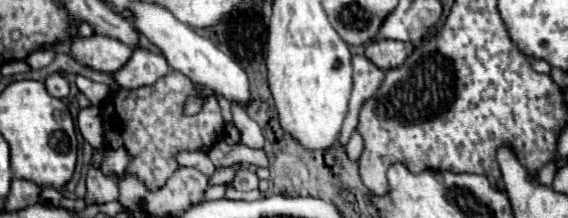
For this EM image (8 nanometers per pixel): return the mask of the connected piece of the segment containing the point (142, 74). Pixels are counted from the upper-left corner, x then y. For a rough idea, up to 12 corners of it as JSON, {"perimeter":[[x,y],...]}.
{"perimeter":[[136,48],[114,74],[116,84],[140,88],[168,74],[162,54]]}

